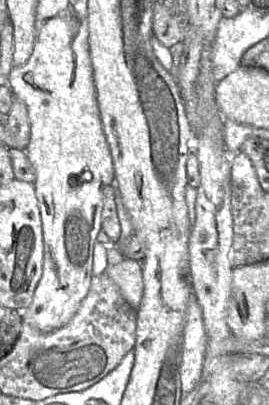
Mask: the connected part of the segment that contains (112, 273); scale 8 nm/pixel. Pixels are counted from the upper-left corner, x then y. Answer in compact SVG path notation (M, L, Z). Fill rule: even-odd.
M125 258L118 264L108 264L104 273L117 285L125 301L137 310L143 295L141 262Z

